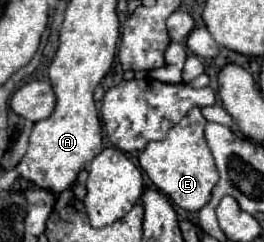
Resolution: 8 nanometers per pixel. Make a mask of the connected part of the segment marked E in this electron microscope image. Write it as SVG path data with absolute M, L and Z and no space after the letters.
M193 107L169 133L163 141L151 141L139 155L139 165L153 181L153 185L165 193L175 205L185 211L199 211L211 199L211 191L219 181L215 161L211 157L209 145L203 137L207 119L201 109Z

